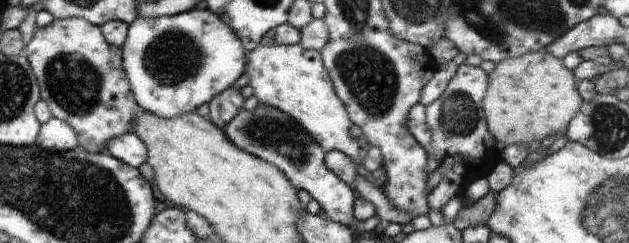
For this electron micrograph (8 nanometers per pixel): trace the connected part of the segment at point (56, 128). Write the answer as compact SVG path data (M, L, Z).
M52 117L41 125L36 145L46 151L67 152L78 145L78 140L69 124Z

